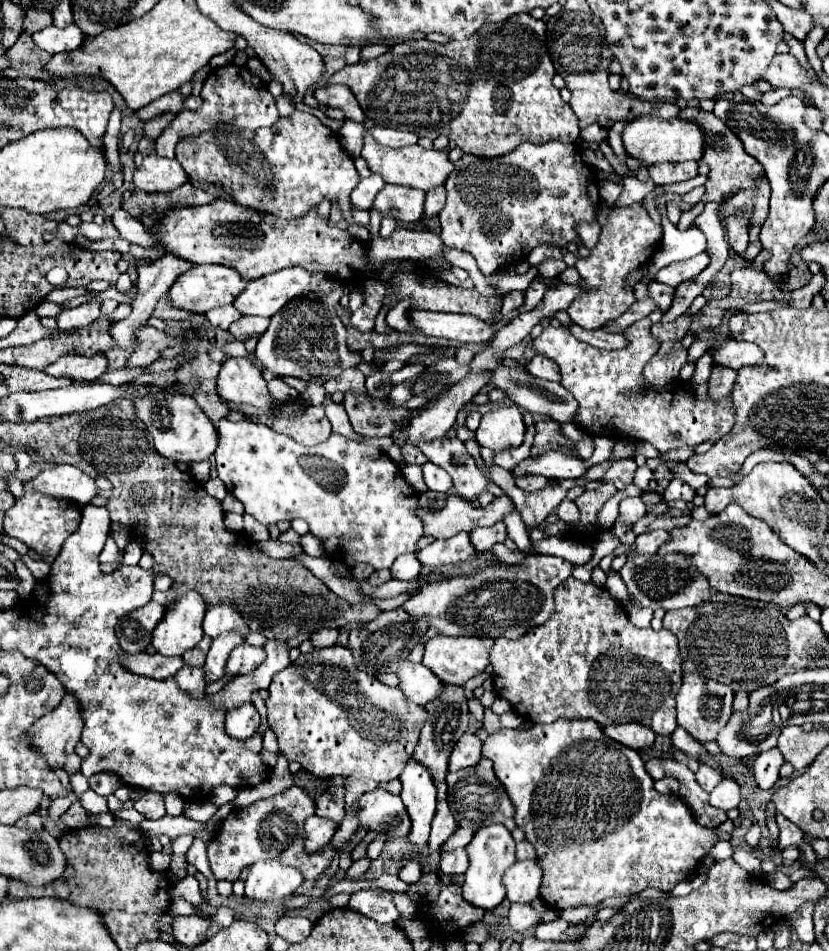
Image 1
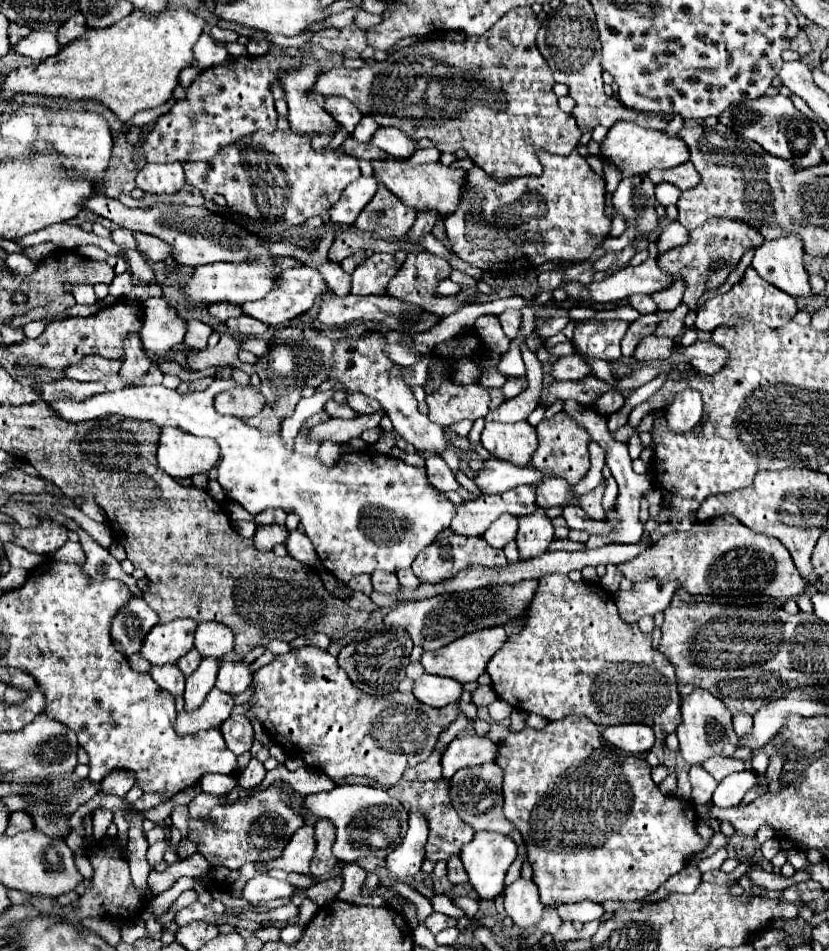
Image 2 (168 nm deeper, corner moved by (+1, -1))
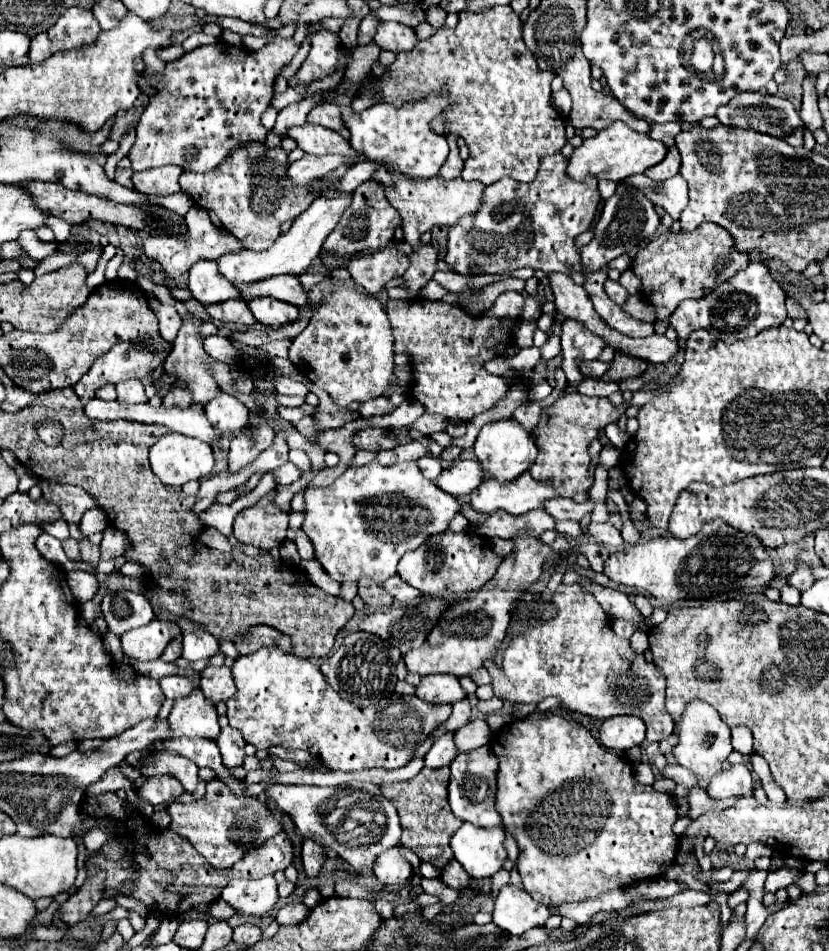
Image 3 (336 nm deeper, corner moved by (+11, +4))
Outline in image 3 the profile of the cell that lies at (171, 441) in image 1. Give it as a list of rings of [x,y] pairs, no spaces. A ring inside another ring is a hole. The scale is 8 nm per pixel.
[[[172,432],[162,436],[152,448],[150,448],[150,468],[158,476],[158,480],[166,486],[182,486],[190,480],[206,478],[214,468],[214,456],[210,444]]]

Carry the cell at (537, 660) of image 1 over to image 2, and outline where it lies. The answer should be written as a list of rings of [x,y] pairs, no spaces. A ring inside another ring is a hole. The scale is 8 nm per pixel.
[[[544,575],[530,605],[528,619],[518,635],[512,635],[502,649],[488,661],[486,669],[492,677],[496,695],[514,709],[536,713],[548,721],[568,715],[584,715],[596,725],[644,723],[650,725],[658,739],[666,739],[682,723],[680,695],[672,663],[652,645],[652,637],[642,633],[638,625],[622,621],[612,595],[588,581],[574,583],[566,575]]]

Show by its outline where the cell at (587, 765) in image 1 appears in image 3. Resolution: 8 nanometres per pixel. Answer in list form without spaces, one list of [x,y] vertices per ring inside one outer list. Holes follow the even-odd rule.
[[[546,716],[546,718],[520,718],[510,722],[508,726],[500,728],[496,734],[492,734],[490,740],[492,752],[498,756],[500,770],[498,770],[498,792],[496,792],[496,810],[502,816],[502,822],[506,830],[512,834],[512,838],[518,844],[520,858],[518,858],[518,872],[522,876],[522,882],[526,886],[526,892],[540,904],[550,906],[550,904],[564,904],[564,902],[584,902],[590,898],[598,898],[610,890],[630,886],[630,882],[644,880],[656,872],[662,872],[670,864],[674,864],[676,858],[676,848],[678,848],[678,836],[672,832],[674,822],[678,820],[676,816],[676,804],[674,798],[668,794],[656,792],[652,786],[640,784],[634,774],[632,766],[624,756],[616,756],[610,752],[604,752],[604,748],[596,742],[596,738],[578,722],[566,720],[560,716]]]

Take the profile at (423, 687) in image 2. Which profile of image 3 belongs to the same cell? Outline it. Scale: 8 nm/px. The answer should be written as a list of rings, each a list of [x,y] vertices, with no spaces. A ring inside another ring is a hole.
[[[424,676],[420,686],[416,688],[416,696],[430,704],[454,704],[466,698],[464,688],[460,686],[456,676]]]

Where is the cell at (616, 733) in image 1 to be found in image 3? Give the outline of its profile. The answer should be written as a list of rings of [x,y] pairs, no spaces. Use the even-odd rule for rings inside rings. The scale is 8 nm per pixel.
[[[614,716],[608,718],[600,728],[600,742],[610,750],[630,750],[632,746],[640,746],[646,736],[644,722],[636,716]]]

